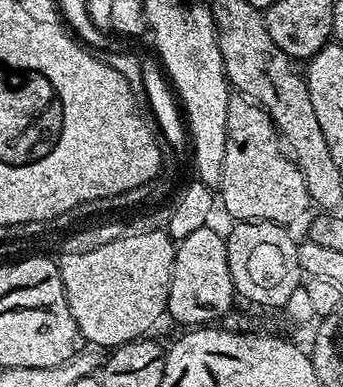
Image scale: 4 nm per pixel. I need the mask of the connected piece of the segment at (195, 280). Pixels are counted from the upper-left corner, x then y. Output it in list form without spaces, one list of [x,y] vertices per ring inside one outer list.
[[[213,225],[184,236],[174,251],[174,267],[166,308],[169,317],[174,317],[182,328],[206,328],[219,318],[225,319],[234,306],[236,291],[232,276],[228,272],[228,252],[226,239],[213,230]]]

